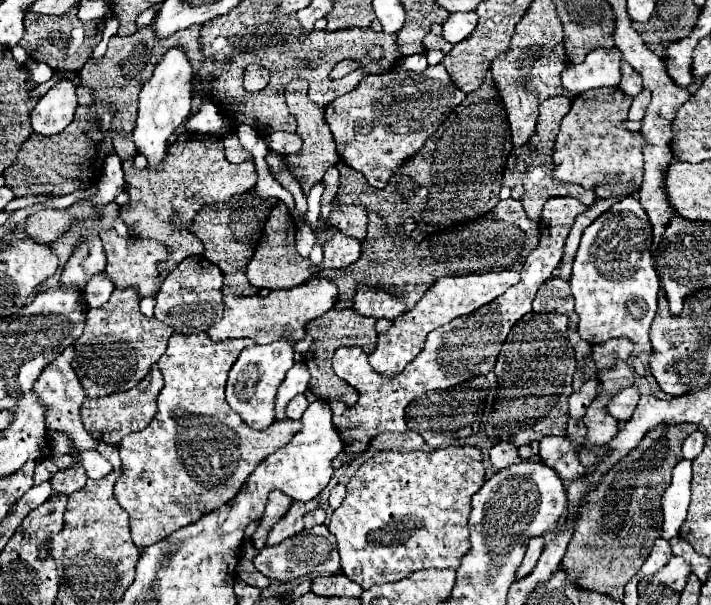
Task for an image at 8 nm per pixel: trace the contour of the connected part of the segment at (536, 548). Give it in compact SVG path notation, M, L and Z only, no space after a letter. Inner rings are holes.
M530 538L530 540L528 540L524 560L522 560L522 564L520 564L518 572L516 572L516 580L522 580L524 576L528 576L528 574L534 570L536 562L538 562L538 558L540 558L542 548L544 548L544 538Z

